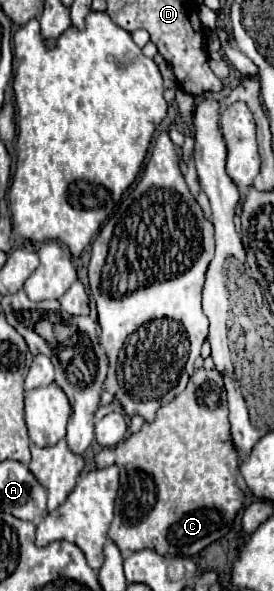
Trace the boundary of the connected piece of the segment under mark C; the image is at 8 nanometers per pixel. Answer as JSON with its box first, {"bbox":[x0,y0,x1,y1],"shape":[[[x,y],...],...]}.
{"bbox":[108,368,244,558],"shape":[[[200,368],[194,372],[194,376],[190,378],[186,390],[182,394],[178,394],[178,398],[174,398],[170,404],[162,406],[158,412],[156,412],[156,420],[150,422],[150,424],[144,424],[140,428],[140,432],[132,434],[130,438],[126,438],[124,442],[120,442],[116,446],[116,466],[120,468],[120,490],[118,490],[118,498],[116,498],[116,510],[114,510],[114,520],[112,520],[112,526],[108,530],[108,536],[118,542],[118,548],[122,552],[136,552],[136,550],[144,550],[144,548],[150,548],[150,550],[156,550],[158,554],[174,554],[174,556],[180,556],[180,558],[188,558],[188,556],[196,556],[202,548],[206,548],[208,544],[220,540],[222,536],[226,536],[234,524],[234,518],[238,514],[238,510],[242,508],[244,504],[244,492],[238,488],[236,484],[236,476],[238,476],[238,448],[234,446],[232,442],[232,436],[230,436],[230,420],[228,420],[228,402],[226,402],[226,388],[224,388],[224,380],[222,380],[222,374],[212,368],[212,370],[206,370],[206,368]]]}

